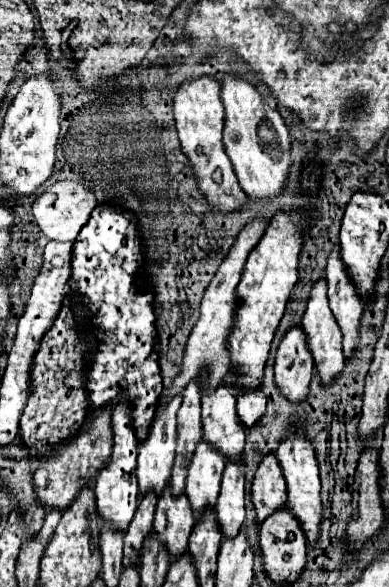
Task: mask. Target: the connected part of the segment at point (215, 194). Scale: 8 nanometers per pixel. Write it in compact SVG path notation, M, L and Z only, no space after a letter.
M202 77L180 85L174 99L174 119L176 119L182 153L188 157L192 165L192 173L198 181L198 189L206 197L208 205L220 213L232 213L234 209L242 209L248 197L246 193L242 193L236 173L222 145L224 109L222 109L218 81L214 81L212 77Z

